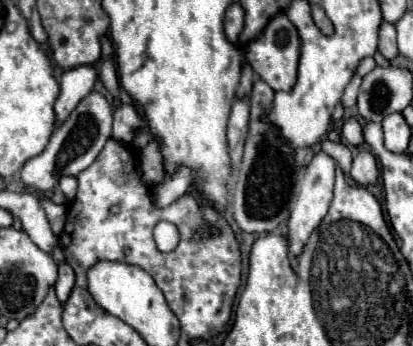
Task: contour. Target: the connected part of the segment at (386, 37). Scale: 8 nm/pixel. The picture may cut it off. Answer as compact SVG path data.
M389 22L381 24L379 30L379 52L387 58L387 60L395 60L397 58L397 42L395 42L395 26Z

